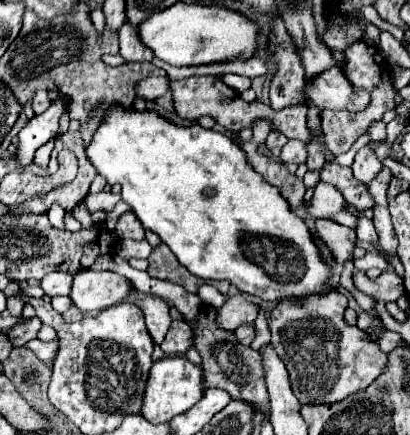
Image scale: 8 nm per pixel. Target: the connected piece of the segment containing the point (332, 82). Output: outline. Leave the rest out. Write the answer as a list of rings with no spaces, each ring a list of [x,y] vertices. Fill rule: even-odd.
[[[337,66],[315,78],[315,82],[307,82],[305,96],[311,104],[325,110],[349,110],[361,112],[369,106],[371,96],[367,90],[355,90],[347,80],[345,72]]]

